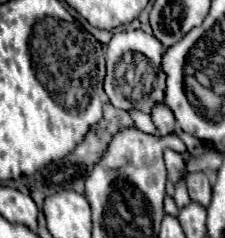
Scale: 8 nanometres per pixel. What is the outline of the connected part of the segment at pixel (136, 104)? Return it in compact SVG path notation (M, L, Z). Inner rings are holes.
M141 29L116 33L106 47L104 91L110 99L110 103L118 109L132 109L134 107L134 109L148 113L148 109L152 109L152 105L156 101L162 101L164 73L160 69L160 57L162 57L162 45L160 45L160 41L156 41L156 37L146 35ZM126 51L142 53L148 61L122 61L122 55Z

